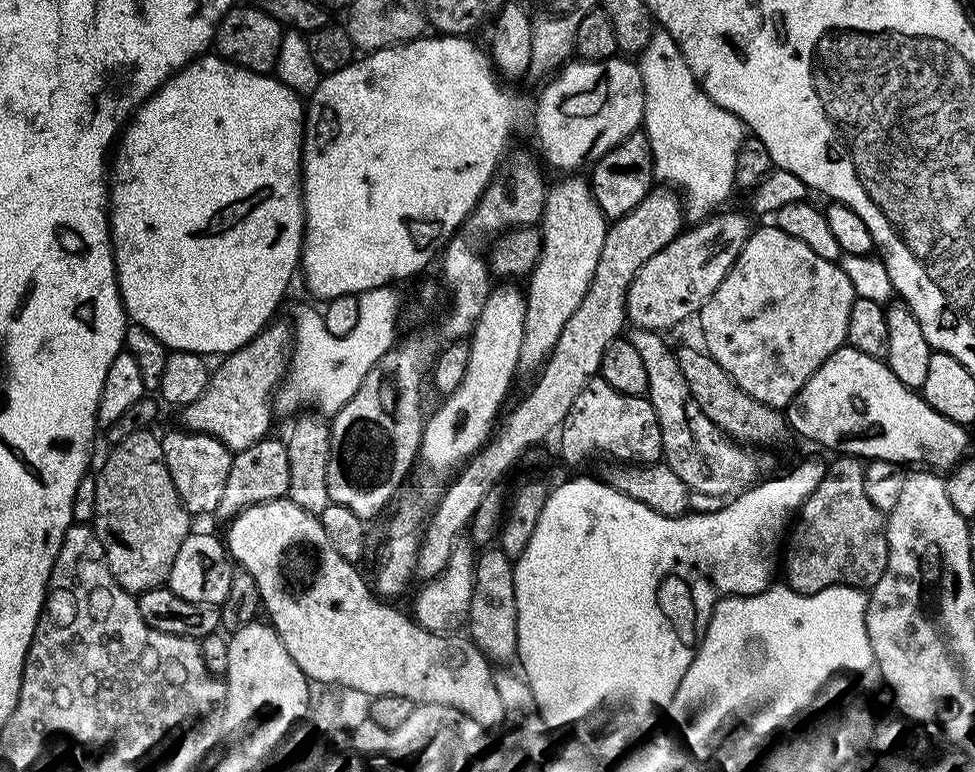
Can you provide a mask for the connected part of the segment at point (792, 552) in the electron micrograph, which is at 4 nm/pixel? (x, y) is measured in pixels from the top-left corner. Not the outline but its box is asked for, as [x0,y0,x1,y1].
[782,454,886,596]

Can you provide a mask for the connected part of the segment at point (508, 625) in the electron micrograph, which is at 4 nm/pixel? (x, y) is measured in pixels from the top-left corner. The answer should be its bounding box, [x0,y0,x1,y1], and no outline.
[466,546,518,666]

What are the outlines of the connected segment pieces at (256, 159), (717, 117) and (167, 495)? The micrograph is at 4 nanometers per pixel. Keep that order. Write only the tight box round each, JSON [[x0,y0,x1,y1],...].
[[108,54,305,354],[638,30,746,222],[92,429,193,595]]

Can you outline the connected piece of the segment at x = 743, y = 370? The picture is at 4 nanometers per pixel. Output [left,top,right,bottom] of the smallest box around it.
[698,226,854,410]

